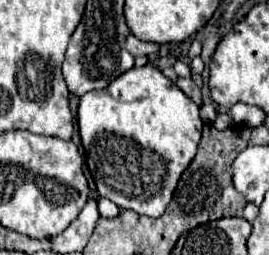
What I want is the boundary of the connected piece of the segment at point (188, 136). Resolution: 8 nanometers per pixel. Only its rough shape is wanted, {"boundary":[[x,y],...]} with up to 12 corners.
{"boundary":[[154,65],[78,107],[100,197],[166,211],[198,105]]}

